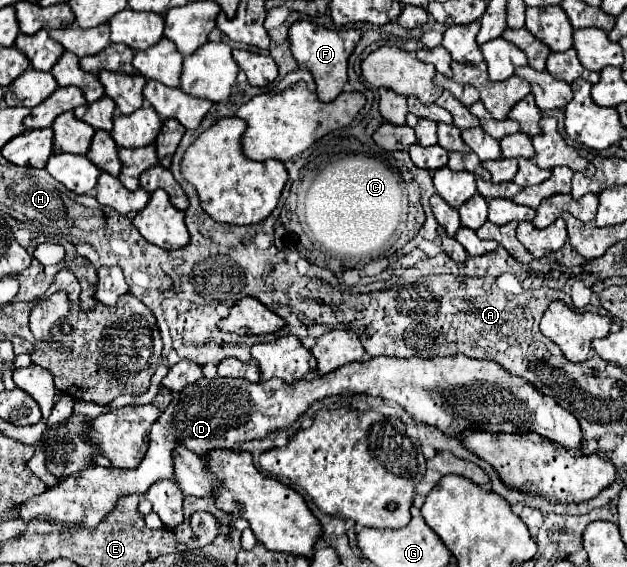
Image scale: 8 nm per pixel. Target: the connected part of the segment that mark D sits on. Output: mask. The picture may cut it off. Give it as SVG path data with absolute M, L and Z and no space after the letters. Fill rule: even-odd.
M373 356L367 362L353 362L345 364L325 376L317 376L313 380L299 380L293 384L287 384L279 378L267 380L267 382L249 382L245 378L199 378L195 384L185 386L181 392L177 392L171 400L171 404L161 412L157 422L151 426L149 434L149 450L141 464L135 470L119 470L119 468L87 468L85 472L79 472L77 476L69 476L63 482L59 482L53 488L47 488L41 496L33 496L25 500L19 506L19 518L23 522L31 520L47 520L57 522L65 526L85 526L95 528L117 504L117 498L127 494L145 494L151 484L157 480L171 480L173 478L173 444L183 444L197 456L205 458L211 450L233 450L235 444L265 438L269 432L291 426L315 400L323 400L325 396L335 394L369 394L379 396L383 400L395 400L399 406L403 406L417 422L431 424L439 428L447 436L461 438L465 430L483 430L483 432L507 432L507 434L527 434L537 432L545 436L547 440L561 444L563 448L577 452L581 448L581 428L577 418L571 412L565 412L551 396L539 394L527 380L521 380L519 376L509 374L505 368L501 368L497 362L487 360L473 360L467 356L445 356L445 358L389 358L389 356Z

